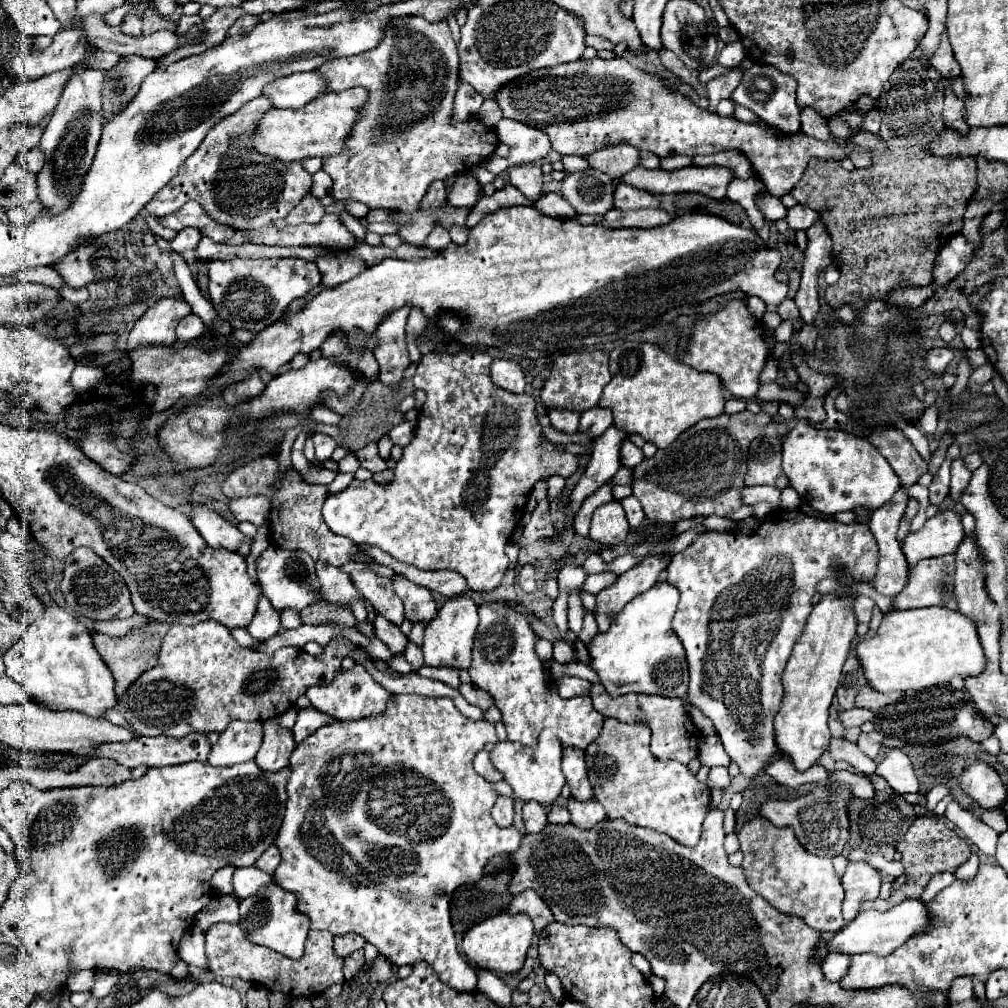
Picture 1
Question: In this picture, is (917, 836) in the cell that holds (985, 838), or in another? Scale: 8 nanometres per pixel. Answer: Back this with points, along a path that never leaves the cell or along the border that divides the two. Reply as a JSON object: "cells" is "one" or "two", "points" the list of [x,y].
{"cells":"two","points":[[943,819],[948,822],[948,825],[954,827],[961,836],[967,839],[967,842],[971,844],[974,851]]}

